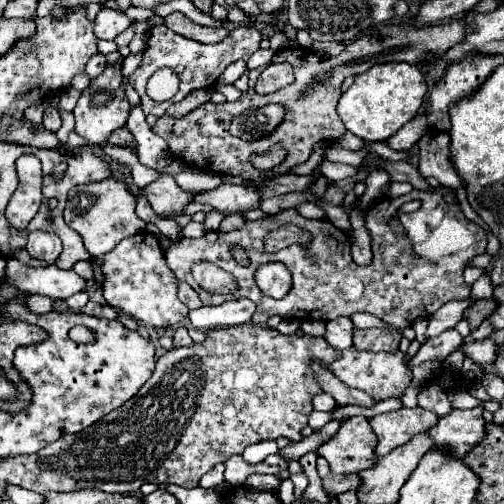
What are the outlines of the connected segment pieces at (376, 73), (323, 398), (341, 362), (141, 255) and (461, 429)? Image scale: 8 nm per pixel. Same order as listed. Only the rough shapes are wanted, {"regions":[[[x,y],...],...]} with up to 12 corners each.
{"regions":[[[378,64],[340,96],[338,116],[384,142],[418,114],[418,66]],[[318,392],[314,396],[314,410],[332,412],[336,402],[330,394]],[[352,346],[328,368],[374,402],[412,382],[404,352]],[[154,234],[104,256],[106,302],[174,328],[190,310]],[[482,406],[452,410],[430,428],[436,446],[464,458],[486,434]]]}

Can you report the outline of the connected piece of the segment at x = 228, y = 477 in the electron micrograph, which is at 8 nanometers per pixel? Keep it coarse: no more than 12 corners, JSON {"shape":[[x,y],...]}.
{"shape":[[242,456],[224,462],[224,480],[230,486],[244,484],[250,474],[290,477],[279,466],[246,464]]}

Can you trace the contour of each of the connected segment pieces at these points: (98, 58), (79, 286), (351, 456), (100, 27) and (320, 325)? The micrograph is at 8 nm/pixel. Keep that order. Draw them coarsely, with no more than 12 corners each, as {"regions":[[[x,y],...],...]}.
{"regions":[[[94,54],[86,64],[86,74],[96,78],[106,68],[104,54]],[[8,260],[6,280],[22,292],[66,300],[86,288],[74,270]],[[368,418],[344,420],[316,452],[334,474],[378,462]],[[102,8],[94,20],[100,40],[114,40],[132,22],[120,10]],[[321,320],[302,321],[304,334],[323,337],[326,323]]]}

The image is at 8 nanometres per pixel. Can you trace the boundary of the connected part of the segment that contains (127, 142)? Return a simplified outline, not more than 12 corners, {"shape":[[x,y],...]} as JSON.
{"shape":[[124,126],[108,140],[110,146],[132,148],[136,140]]}

